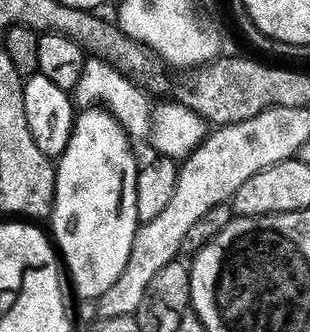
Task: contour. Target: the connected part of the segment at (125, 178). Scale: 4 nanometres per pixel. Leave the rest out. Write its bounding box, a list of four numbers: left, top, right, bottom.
[50,110,141,302]

